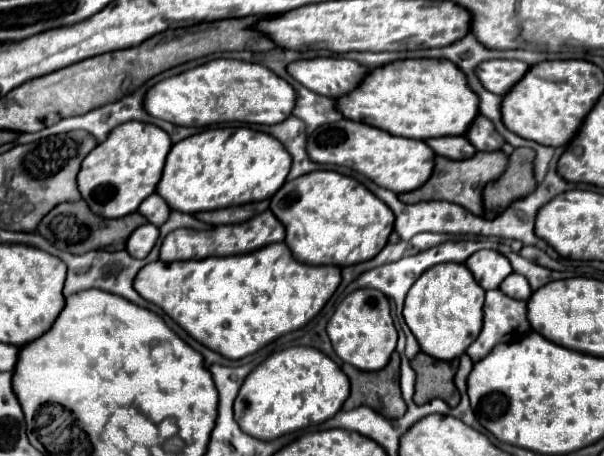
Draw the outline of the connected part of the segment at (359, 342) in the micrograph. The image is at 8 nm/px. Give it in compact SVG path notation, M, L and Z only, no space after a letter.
M369 288L355 290L341 300L341 304L337 306L335 314L327 324L327 334L331 338L331 344L337 356L359 370L385 368L389 362L389 356L397 346L397 330L393 326L389 300L385 298L385 294Z

